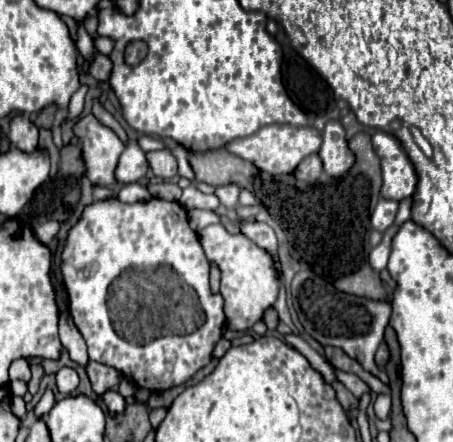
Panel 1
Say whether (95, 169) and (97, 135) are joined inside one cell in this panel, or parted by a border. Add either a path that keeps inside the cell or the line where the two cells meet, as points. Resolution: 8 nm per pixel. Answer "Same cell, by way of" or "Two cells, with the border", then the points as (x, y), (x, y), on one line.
Same cell, by way of (95, 152)

